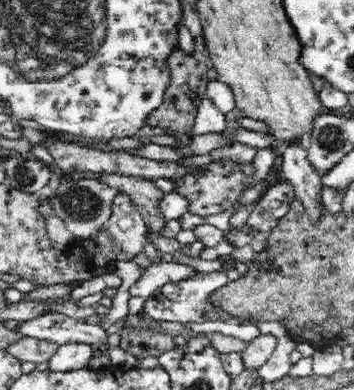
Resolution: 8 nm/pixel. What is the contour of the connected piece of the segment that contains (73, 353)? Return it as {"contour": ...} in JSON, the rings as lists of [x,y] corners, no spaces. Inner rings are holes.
{"contour":[[[72,343],[59,345],[48,360],[48,370],[52,372],[68,372],[84,369],[88,360],[93,358],[90,343]]]}

